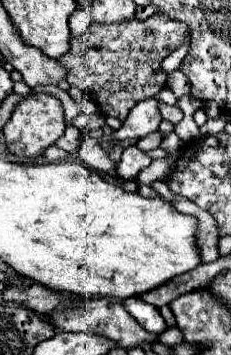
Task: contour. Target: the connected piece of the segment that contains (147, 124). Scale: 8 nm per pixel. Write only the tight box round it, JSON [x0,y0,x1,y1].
[99,98,161,152]

